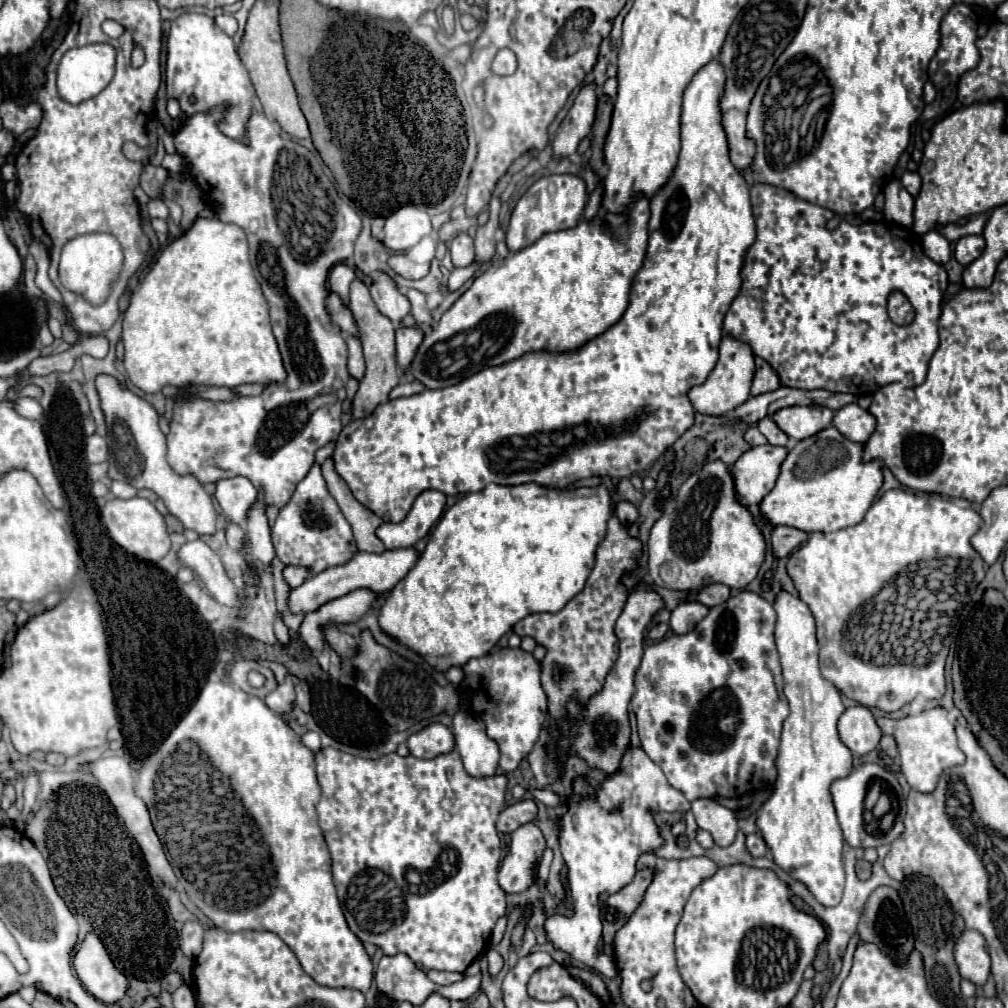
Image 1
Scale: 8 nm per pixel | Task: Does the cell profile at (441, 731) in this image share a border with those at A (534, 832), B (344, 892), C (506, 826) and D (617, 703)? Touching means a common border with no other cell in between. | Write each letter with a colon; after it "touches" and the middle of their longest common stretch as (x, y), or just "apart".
A: apart
B: touches (432, 757)
C: apart
D: apart

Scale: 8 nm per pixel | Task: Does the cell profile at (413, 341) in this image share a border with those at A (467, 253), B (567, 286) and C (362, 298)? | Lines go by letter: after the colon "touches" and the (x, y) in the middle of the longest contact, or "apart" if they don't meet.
A: apart
B: touches (414, 356)
C: touches (395, 352)

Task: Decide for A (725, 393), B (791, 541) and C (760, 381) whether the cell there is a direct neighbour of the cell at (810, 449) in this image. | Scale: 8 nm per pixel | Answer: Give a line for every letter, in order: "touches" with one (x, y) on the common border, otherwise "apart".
A: apart
B: touches (793, 527)
C: apart

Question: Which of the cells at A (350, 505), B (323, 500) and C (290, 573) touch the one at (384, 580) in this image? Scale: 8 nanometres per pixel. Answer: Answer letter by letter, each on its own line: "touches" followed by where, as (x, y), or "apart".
A: touches (372, 552)
B: touches (336, 565)
C: touches (302, 583)

